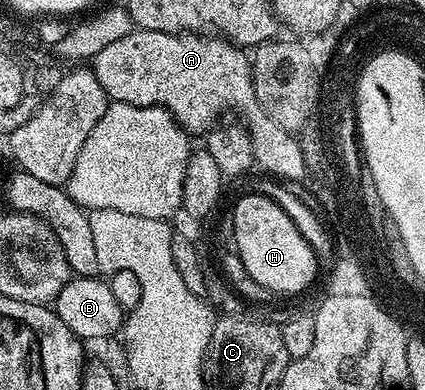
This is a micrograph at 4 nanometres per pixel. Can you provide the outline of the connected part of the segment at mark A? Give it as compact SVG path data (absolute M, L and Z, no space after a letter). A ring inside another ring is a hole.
M132 29L125 37L120 37L118 41L112 41L106 49L101 49L101 53L97 53L95 58L90 60L89 69L97 77L97 81L101 81L101 89L105 89L105 93L110 102L141 107L163 107L172 115L176 122L179 123L179 126L192 136L199 134L202 136L204 133L210 132L212 128L218 124L215 122L217 122L230 107L243 107L247 102L250 104L255 98L255 86L251 80L251 60L248 52L244 50L244 48L232 43L230 39L226 37L216 37L211 33L184 33L174 35L173 33L161 33L160 31Z

